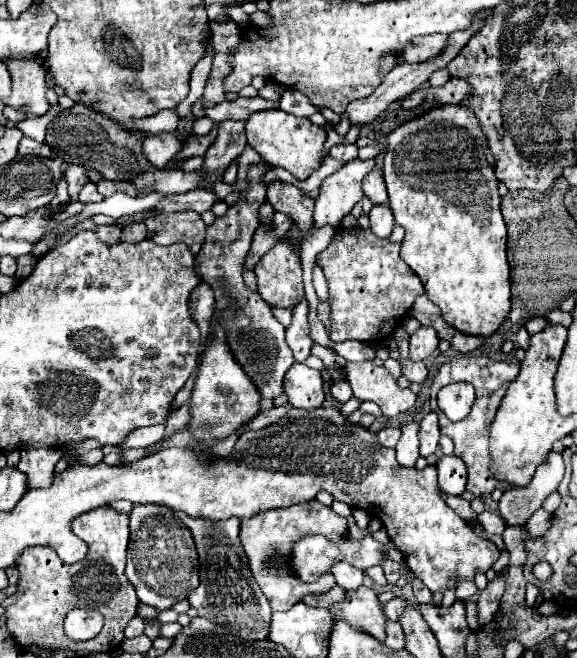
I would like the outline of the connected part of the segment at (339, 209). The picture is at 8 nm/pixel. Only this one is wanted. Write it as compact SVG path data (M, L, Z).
M350 160L342 170L328 176L320 186L320 196L314 208L314 226L340 226L340 220L350 214L356 202L362 200L362 178L374 168L372 160Z

